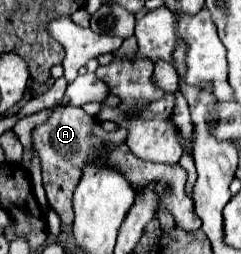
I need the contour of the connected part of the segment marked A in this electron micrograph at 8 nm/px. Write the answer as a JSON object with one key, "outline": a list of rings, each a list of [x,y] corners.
{"outline":[[[57,107],[53,109],[53,115],[43,123],[37,125],[33,129],[33,143],[35,143],[35,151],[41,159],[41,171],[43,171],[43,187],[47,191],[47,199],[49,205],[59,213],[61,221],[65,225],[73,223],[73,205],[71,205],[71,197],[73,191],[79,183],[79,177],[83,173],[83,163],[95,153],[97,149],[97,157],[101,163],[107,163],[111,167],[117,167],[135,187],[135,191],[143,191],[143,189],[153,189],[161,195],[161,207],[169,209],[175,217],[175,223],[179,227],[183,227],[185,231],[195,231],[199,229],[199,217],[195,217],[192,199],[187,197],[185,193],[185,184],[187,181],[187,173],[181,165],[163,165],[163,163],[151,163],[151,161],[143,161],[139,157],[135,157],[131,153],[131,149],[127,147],[127,129],[117,129],[107,133],[101,125],[97,125],[93,121],[91,115],[87,115],[81,107]]]}

